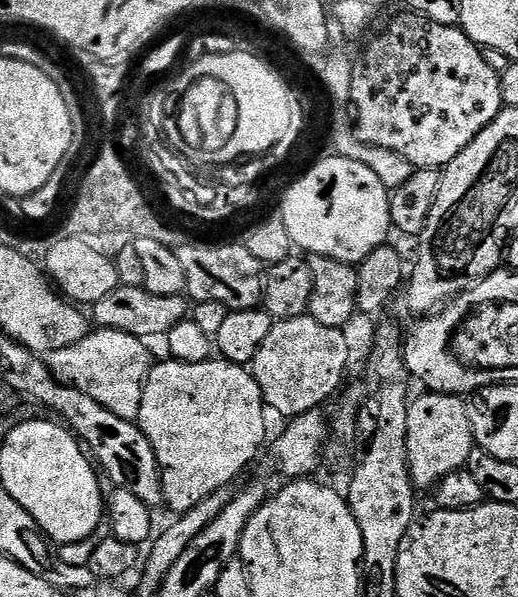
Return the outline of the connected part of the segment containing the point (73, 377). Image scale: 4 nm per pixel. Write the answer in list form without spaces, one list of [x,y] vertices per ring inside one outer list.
[[[94,329],[76,341],[76,345],[50,352],[48,364],[59,383],[86,393],[104,409],[116,413],[116,417],[134,421],[140,413],[142,387],[152,366],[150,351],[146,347],[149,346],[135,335],[120,333],[116,329]]]

